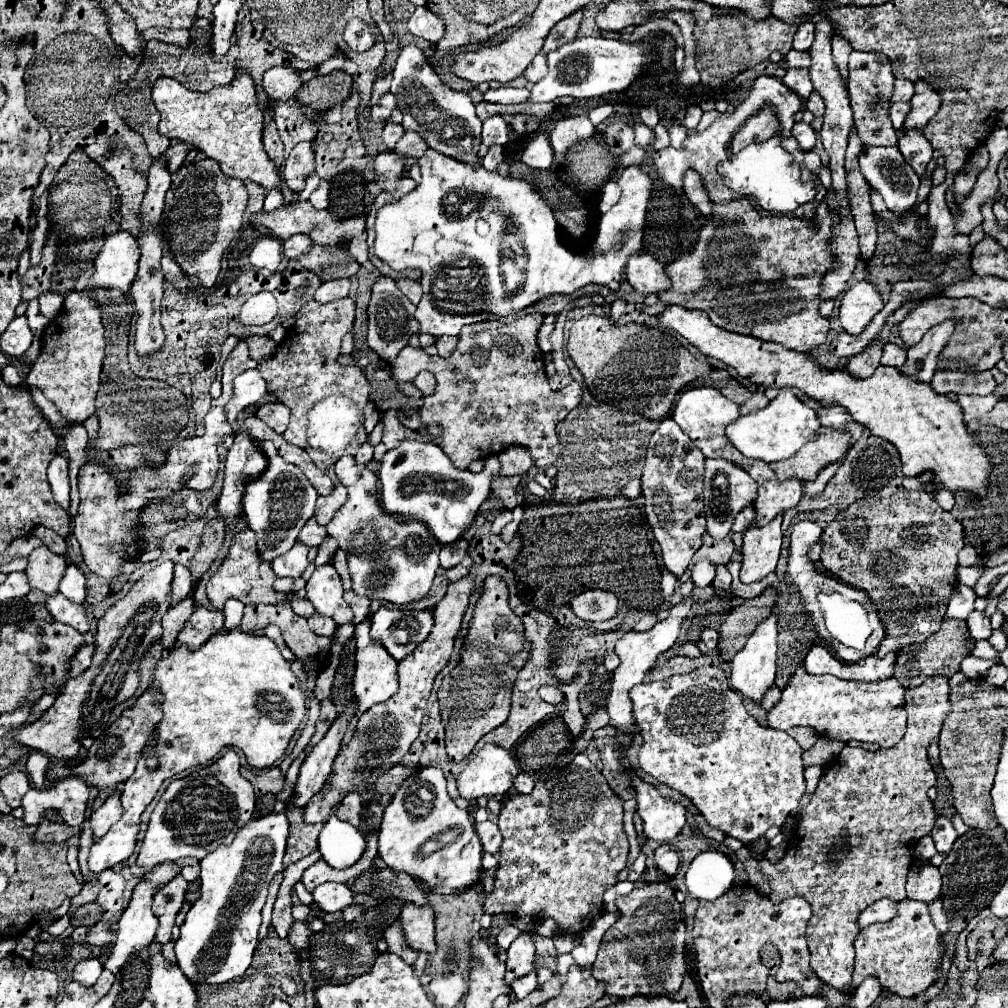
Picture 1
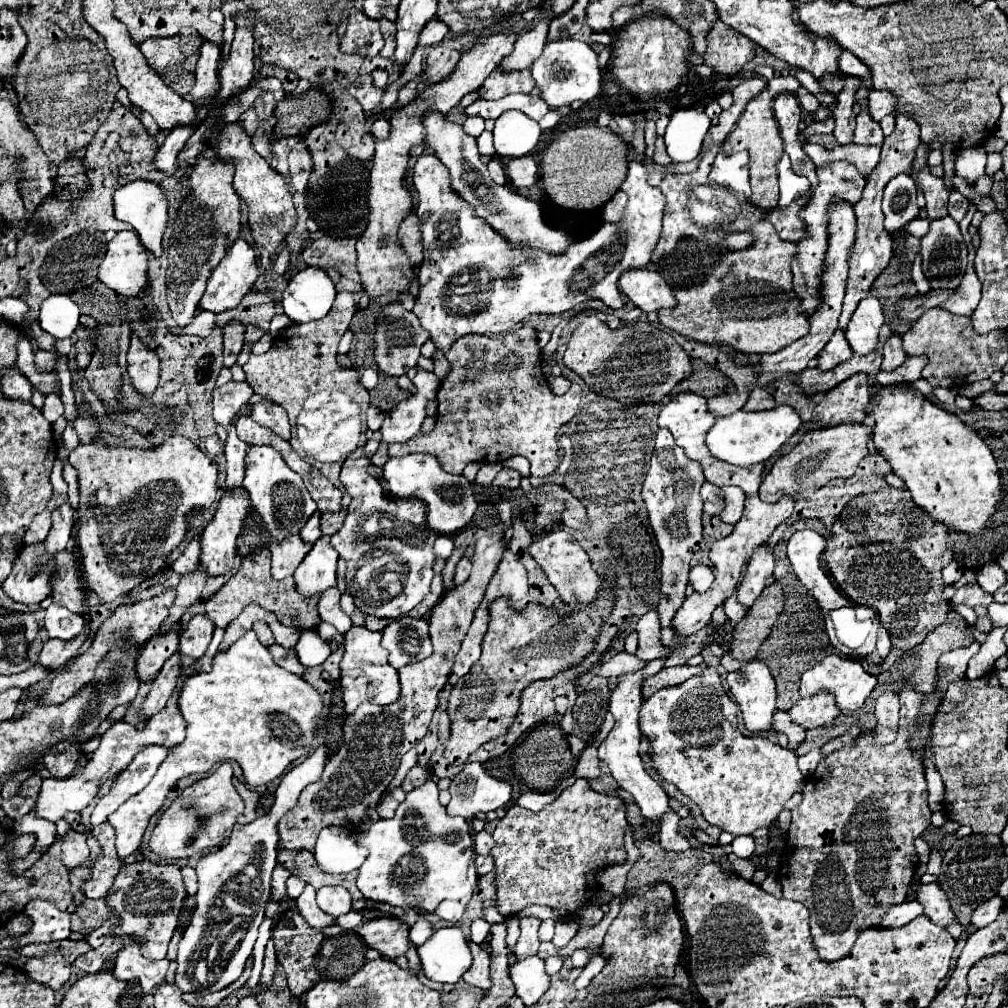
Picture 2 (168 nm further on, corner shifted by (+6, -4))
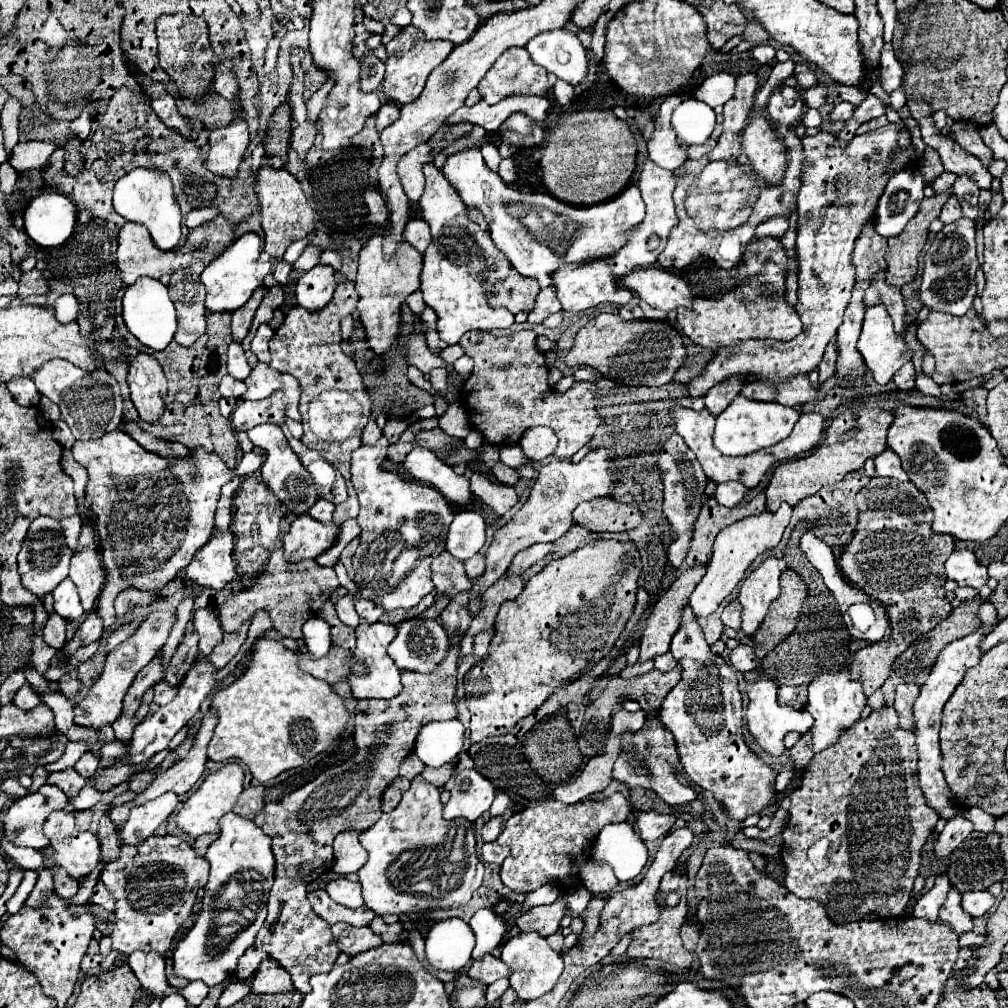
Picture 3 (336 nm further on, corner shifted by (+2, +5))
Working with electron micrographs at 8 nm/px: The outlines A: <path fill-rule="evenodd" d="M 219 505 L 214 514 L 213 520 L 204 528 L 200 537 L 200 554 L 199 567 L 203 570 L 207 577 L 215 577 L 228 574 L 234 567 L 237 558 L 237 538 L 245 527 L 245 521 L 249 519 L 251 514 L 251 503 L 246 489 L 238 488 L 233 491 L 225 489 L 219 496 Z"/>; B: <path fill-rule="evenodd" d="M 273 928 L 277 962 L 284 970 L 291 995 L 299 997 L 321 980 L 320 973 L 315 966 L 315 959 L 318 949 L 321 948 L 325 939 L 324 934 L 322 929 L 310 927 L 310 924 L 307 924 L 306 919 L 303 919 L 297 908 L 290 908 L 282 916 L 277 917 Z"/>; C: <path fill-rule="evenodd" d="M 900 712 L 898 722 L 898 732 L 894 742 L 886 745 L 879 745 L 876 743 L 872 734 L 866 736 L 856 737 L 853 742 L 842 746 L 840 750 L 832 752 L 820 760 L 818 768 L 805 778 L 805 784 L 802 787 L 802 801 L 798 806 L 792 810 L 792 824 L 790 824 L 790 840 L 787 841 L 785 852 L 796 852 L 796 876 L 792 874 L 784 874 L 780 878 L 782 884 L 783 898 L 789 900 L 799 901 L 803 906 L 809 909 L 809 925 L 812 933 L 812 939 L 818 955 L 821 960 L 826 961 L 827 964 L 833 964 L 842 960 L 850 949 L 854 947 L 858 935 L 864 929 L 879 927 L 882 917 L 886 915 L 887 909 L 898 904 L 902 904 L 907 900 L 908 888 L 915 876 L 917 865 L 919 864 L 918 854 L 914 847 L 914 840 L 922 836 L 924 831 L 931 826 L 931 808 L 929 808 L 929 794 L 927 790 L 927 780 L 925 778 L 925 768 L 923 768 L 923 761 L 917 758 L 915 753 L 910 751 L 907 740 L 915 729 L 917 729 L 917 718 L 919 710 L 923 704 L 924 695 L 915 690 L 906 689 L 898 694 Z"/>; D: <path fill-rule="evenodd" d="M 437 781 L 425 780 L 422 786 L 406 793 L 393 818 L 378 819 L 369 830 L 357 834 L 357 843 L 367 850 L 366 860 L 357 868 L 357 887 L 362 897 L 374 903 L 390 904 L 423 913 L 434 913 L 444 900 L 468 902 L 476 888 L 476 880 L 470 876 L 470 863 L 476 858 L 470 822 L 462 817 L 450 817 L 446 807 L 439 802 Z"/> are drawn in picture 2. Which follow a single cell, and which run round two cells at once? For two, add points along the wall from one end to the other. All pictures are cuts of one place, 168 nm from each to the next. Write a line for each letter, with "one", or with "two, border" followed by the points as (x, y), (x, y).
A: one
B: one
C: one
D: one

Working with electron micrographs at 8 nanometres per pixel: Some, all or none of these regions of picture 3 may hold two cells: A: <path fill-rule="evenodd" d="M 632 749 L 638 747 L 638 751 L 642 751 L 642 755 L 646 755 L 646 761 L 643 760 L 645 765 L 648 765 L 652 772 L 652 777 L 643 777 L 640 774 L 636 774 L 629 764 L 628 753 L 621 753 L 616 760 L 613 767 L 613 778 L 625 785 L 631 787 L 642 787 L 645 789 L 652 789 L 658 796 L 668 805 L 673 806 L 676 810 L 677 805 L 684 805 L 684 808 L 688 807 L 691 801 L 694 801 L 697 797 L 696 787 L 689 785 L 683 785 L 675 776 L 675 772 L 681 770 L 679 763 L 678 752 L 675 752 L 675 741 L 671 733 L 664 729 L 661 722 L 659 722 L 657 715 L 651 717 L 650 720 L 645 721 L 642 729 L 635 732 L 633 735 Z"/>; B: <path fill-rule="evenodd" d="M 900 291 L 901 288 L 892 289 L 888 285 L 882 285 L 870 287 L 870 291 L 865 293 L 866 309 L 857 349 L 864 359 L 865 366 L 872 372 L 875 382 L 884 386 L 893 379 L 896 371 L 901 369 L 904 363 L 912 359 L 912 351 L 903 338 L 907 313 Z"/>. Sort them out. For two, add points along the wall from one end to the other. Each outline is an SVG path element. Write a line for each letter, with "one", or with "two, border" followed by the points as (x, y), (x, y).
A: one
B: two, border (866, 306), (882, 303), (892, 321), (891, 325), (894, 331), (902, 337)

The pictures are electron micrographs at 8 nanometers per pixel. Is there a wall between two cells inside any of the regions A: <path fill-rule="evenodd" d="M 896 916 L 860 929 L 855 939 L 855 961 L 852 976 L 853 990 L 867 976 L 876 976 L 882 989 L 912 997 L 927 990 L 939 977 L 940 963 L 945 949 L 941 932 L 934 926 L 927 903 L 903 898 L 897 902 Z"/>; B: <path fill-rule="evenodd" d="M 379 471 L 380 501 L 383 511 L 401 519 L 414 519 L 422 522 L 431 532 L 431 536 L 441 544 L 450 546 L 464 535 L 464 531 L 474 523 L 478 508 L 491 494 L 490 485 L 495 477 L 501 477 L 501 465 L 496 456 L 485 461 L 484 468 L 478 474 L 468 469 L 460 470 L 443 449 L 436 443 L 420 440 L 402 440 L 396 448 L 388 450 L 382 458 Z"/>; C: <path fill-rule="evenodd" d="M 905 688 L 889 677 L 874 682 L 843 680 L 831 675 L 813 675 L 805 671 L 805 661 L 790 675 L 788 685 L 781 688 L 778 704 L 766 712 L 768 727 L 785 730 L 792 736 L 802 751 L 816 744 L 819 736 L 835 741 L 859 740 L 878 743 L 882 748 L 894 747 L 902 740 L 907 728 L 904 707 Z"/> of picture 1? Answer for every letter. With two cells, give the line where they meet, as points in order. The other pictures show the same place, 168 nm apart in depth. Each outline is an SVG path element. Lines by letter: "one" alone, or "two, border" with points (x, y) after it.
A: one
B: one
C: two, border (786, 730), (794, 725), (808, 725), (819, 735)

